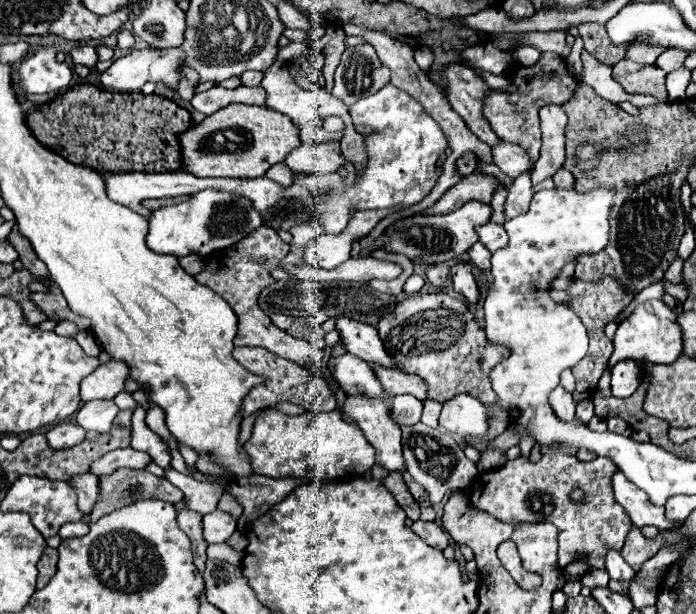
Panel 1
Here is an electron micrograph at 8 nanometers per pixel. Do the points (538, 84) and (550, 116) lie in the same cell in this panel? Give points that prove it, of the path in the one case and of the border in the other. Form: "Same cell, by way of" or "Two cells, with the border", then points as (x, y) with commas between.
Two cells, with the border (534, 164), (540, 158), (540, 149), (542, 149), (540, 109), (549, 104), (558, 104), (559, 106), (561, 106)

